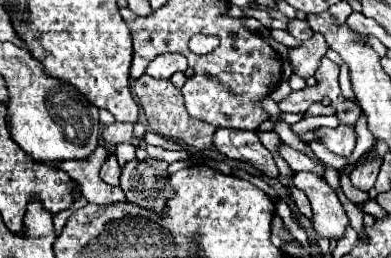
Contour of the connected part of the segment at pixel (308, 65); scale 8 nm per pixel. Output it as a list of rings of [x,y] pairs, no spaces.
[[[315,33],[311,39],[303,41],[301,47],[289,49],[289,61],[293,67],[293,73],[297,73],[303,79],[309,79],[315,75],[315,69],[321,65],[321,57],[327,53],[327,43],[321,37],[321,33]]]

